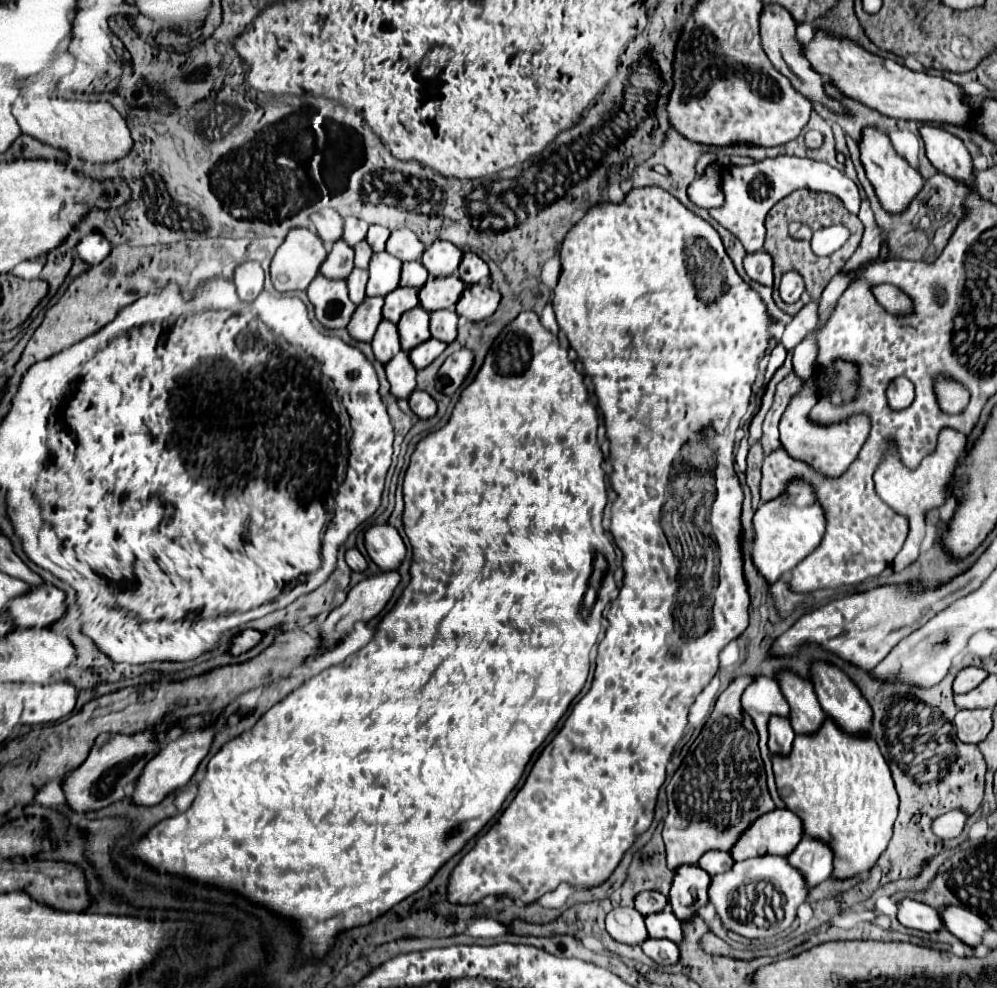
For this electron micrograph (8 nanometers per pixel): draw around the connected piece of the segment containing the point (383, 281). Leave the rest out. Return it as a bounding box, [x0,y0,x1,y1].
[366,251,402,297]

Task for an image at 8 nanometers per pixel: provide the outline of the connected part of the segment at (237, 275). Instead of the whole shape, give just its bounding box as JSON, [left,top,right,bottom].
[232,261,264,303]

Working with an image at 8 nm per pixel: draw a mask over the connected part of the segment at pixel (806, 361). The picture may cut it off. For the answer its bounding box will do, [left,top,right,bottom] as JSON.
[792,335,816,381]

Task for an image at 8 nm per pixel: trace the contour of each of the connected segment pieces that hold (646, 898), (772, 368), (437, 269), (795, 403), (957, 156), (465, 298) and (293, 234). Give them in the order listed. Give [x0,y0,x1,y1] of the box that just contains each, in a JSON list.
[[636,891,666,915],[766,347,786,381],[422,241,462,277],[778,383,870,479],[918,125,972,183],[456,283,500,321],[270,227,326,291]]

